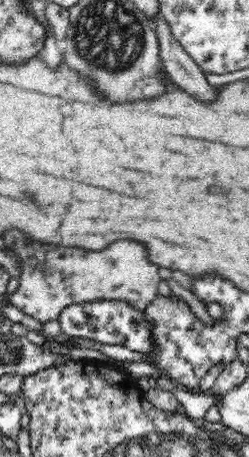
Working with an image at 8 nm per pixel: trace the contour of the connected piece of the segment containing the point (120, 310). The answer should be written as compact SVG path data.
M94 300L69 305L58 318L63 334L68 337L85 337L105 345L123 345L131 351L141 351L149 357L156 353L152 325L145 311L141 312L121 300Z

